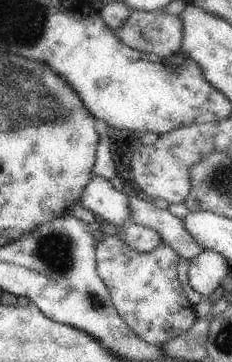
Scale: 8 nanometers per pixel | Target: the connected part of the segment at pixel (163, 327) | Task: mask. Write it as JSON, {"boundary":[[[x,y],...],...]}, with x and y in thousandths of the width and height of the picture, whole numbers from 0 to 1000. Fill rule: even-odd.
{"boundary":[[[496,635],[491,649],[474,638],[427,655],[409,699],[422,762],[457,787],[517,878],[638,950],[716,950],[793,923],[849,887],[841,845],[819,840],[767,768],[776,710],[707,671],[603,702],[595,691],[569,691]]]}

